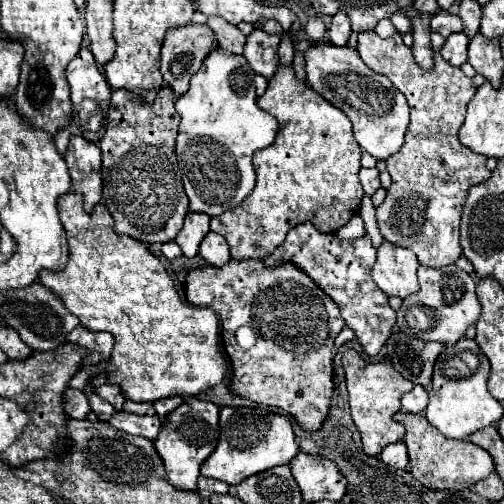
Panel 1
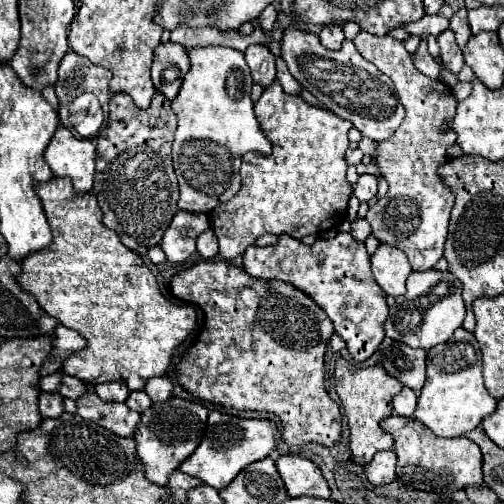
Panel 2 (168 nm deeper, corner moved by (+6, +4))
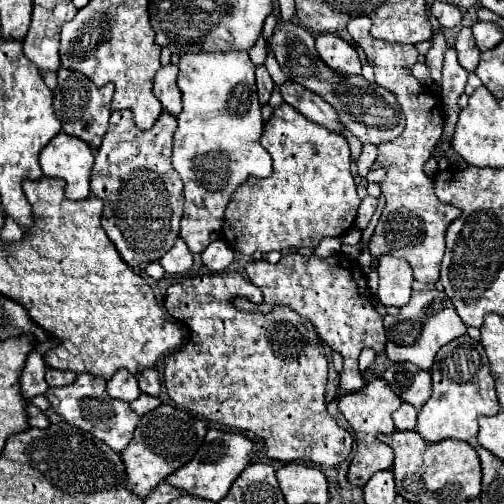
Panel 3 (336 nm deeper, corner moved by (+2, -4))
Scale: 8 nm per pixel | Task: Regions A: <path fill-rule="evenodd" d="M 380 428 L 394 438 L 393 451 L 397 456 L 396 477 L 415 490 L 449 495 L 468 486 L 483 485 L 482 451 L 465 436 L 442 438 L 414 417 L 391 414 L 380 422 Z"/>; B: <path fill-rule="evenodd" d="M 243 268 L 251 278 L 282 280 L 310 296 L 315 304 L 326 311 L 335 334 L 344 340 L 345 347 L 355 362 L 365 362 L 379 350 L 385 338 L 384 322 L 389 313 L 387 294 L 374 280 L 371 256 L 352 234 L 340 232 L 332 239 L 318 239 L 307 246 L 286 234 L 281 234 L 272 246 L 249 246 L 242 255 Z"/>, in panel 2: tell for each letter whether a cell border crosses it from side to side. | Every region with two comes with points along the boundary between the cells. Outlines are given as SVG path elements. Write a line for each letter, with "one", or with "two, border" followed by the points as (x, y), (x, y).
A: one
B: one

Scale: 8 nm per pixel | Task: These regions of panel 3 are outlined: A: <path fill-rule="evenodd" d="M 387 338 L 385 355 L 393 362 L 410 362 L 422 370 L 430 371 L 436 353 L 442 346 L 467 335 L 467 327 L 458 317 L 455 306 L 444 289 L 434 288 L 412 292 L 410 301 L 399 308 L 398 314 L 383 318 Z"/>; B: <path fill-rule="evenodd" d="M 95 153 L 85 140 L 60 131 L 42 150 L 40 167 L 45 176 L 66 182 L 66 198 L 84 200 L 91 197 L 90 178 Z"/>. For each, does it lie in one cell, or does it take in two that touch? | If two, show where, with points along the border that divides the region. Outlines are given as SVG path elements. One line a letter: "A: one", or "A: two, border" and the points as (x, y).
A: one
B: one

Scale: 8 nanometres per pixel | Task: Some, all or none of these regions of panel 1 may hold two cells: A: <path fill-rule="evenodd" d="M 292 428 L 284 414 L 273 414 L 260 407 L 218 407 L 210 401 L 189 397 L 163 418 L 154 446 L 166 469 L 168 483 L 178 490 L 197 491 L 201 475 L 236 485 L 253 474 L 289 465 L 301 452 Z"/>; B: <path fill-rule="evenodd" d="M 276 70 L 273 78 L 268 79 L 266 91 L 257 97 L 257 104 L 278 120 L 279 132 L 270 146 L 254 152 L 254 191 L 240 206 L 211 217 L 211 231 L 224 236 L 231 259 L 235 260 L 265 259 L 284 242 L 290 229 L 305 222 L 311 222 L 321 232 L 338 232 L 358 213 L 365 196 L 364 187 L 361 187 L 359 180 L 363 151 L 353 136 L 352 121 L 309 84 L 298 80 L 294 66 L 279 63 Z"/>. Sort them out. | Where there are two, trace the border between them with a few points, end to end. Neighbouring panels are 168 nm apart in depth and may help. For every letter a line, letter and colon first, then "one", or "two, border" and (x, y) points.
A: two, border (220, 407), (218, 412), (219, 433), (217, 444), (200, 467), (201, 474)
B: one

